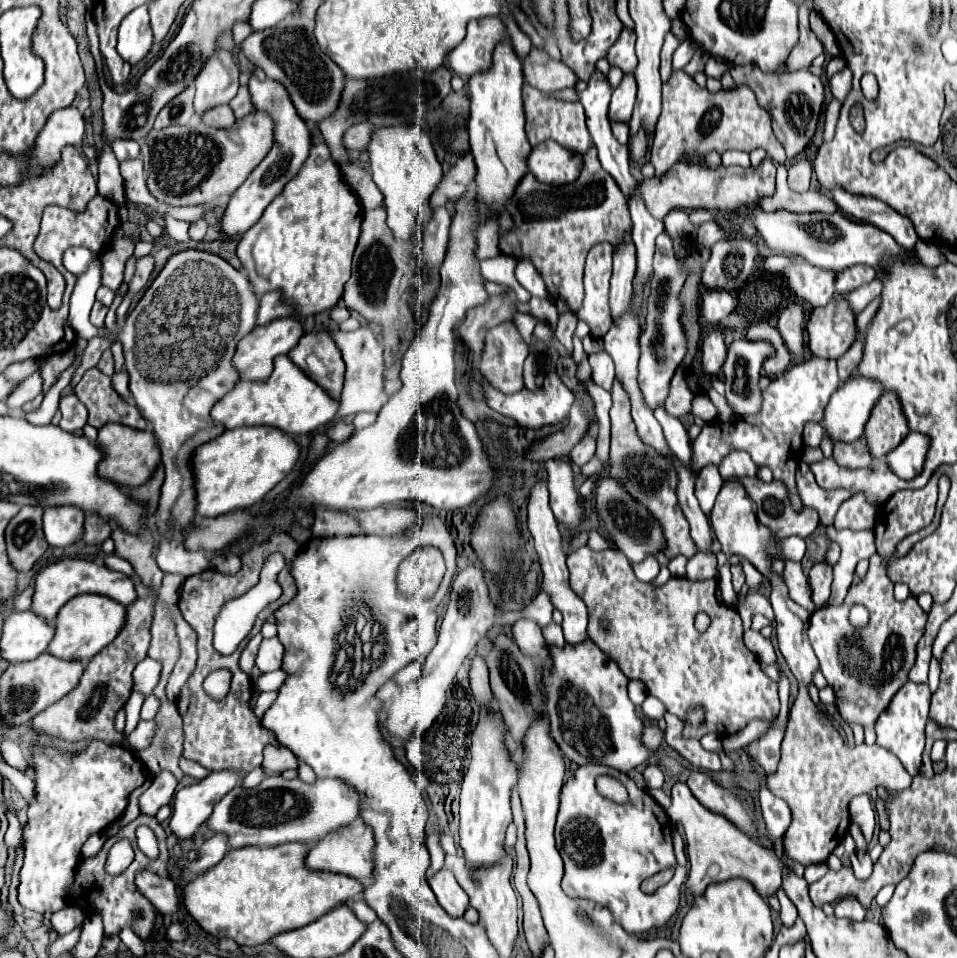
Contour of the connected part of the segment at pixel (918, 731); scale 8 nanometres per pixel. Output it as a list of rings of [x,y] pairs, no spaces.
[[[907,681],[893,697],[889,707],[879,715],[875,723],[877,731],[877,745],[885,747],[893,755],[899,757],[903,767],[911,773],[917,775],[921,767],[921,755],[925,749],[925,723],[927,723],[927,713],[929,713],[929,685],[927,683],[913,683]]]

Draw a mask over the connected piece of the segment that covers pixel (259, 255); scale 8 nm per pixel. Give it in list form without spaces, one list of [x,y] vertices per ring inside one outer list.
[[[313,145],[309,159],[299,175],[287,183],[283,193],[265,209],[263,217],[247,229],[237,243],[237,257],[247,271],[251,289],[257,297],[269,291],[281,291],[281,301],[295,309],[295,315],[317,315],[337,305],[343,295],[343,285],[351,277],[351,259],[361,233],[361,205],[353,191],[343,183],[337,163],[331,159],[327,145]]]

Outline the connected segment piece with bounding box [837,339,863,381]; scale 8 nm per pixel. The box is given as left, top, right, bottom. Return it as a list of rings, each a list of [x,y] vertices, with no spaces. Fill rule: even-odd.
[[[855,339],[855,343],[847,349],[847,353],[843,353],[839,359],[837,359],[837,369],[839,369],[839,377],[841,381],[847,381],[851,371],[855,369],[855,365],[861,361],[861,355],[863,355],[863,341],[861,339]]]

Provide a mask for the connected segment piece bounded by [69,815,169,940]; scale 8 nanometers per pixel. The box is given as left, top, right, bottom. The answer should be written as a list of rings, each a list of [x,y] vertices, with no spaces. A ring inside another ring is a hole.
[[[139,815],[135,821],[131,821],[129,825],[125,825],[121,831],[119,831],[119,837],[111,837],[105,841],[101,853],[93,859],[81,859],[79,867],[77,867],[77,873],[75,873],[75,883],[71,885],[71,891],[69,891],[69,897],[73,899],[73,903],[81,905],[87,913],[93,913],[93,911],[99,911],[103,915],[103,924],[105,935],[111,935],[111,933],[119,933],[121,929],[125,929],[128,925],[144,925],[144,927],[131,927],[141,939],[149,940],[152,937],[155,924],[155,907],[135,889],[135,883],[133,883],[133,877],[139,869],[151,869],[153,873],[159,873],[163,877],[169,877],[167,875],[167,865],[169,865],[169,853],[167,853],[167,835],[163,831],[163,827],[159,825],[159,821],[155,817],[147,817],[147,815]],[[139,825],[149,825],[155,835],[157,835],[157,841],[159,841],[159,857],[157,859],[149,859],[145,853],[139,851],[137,847],[137,837],[135,837],[135,829]],[[117,839],[129,839],[133,849],[135,849],[135,861],[127,867],[125,873],[121,875],[107,875],[105,873],[105,861],[107,861],[107,853],[111,849],[111,845],[117,841]]]

